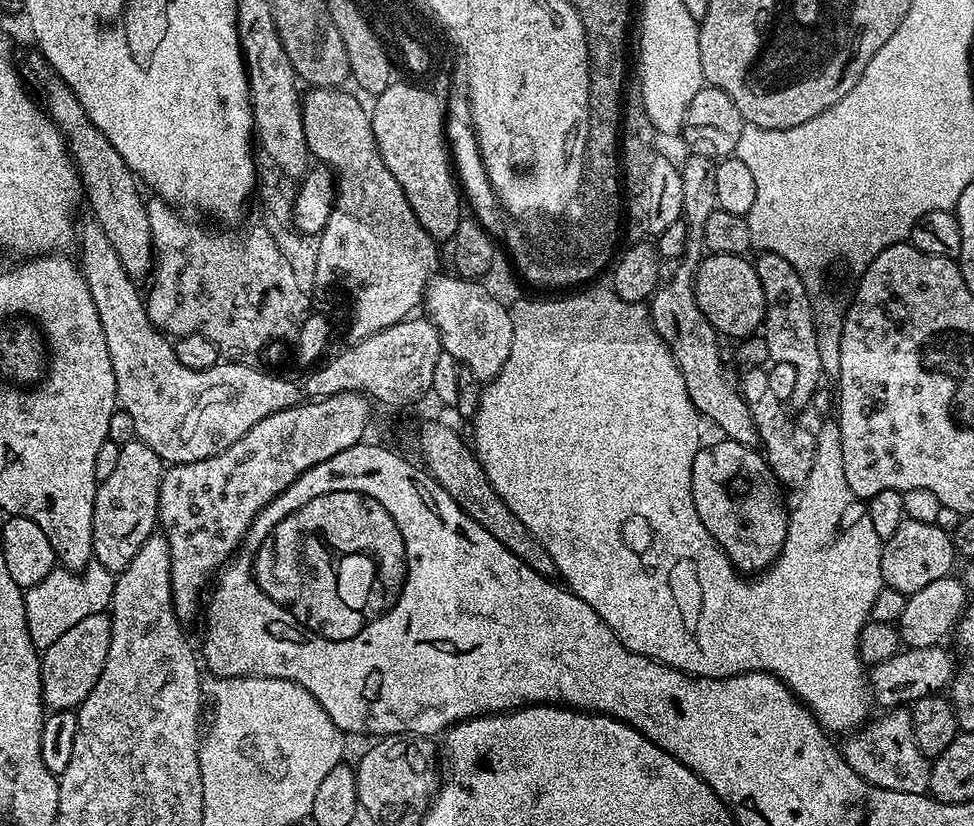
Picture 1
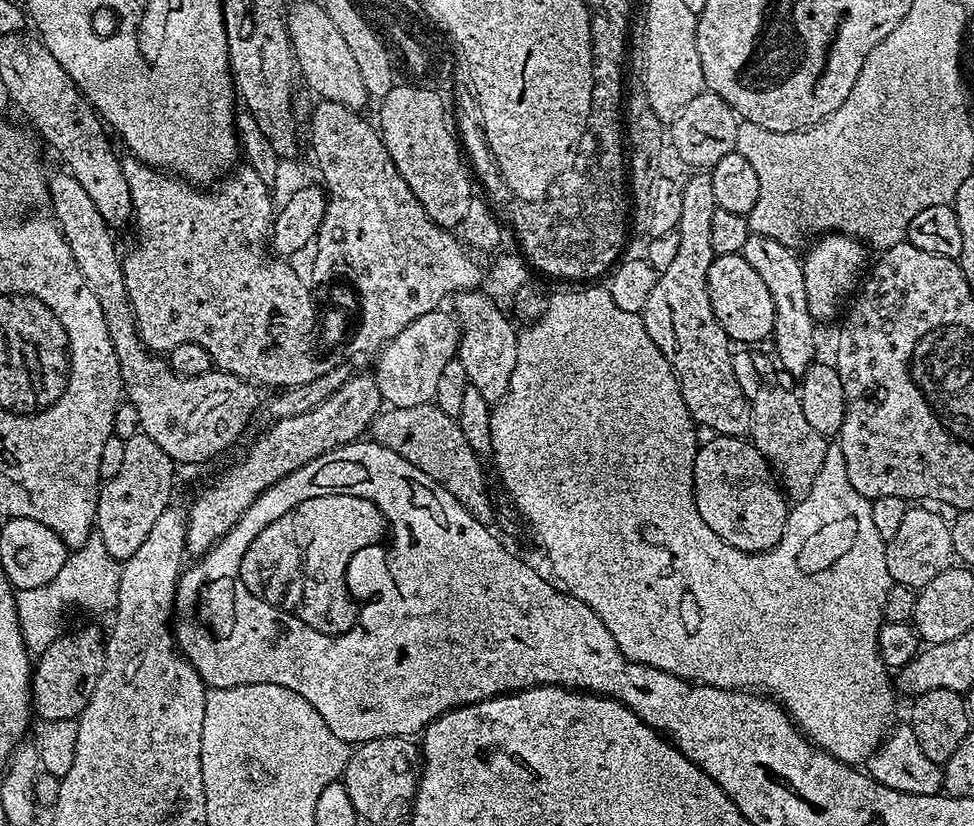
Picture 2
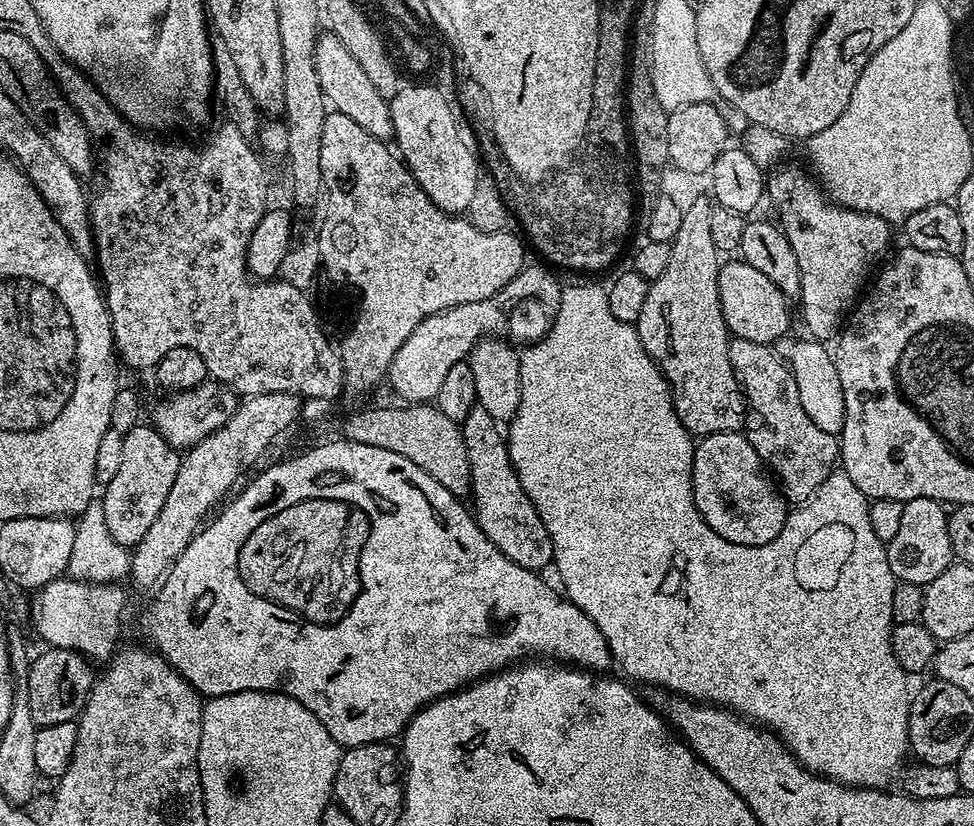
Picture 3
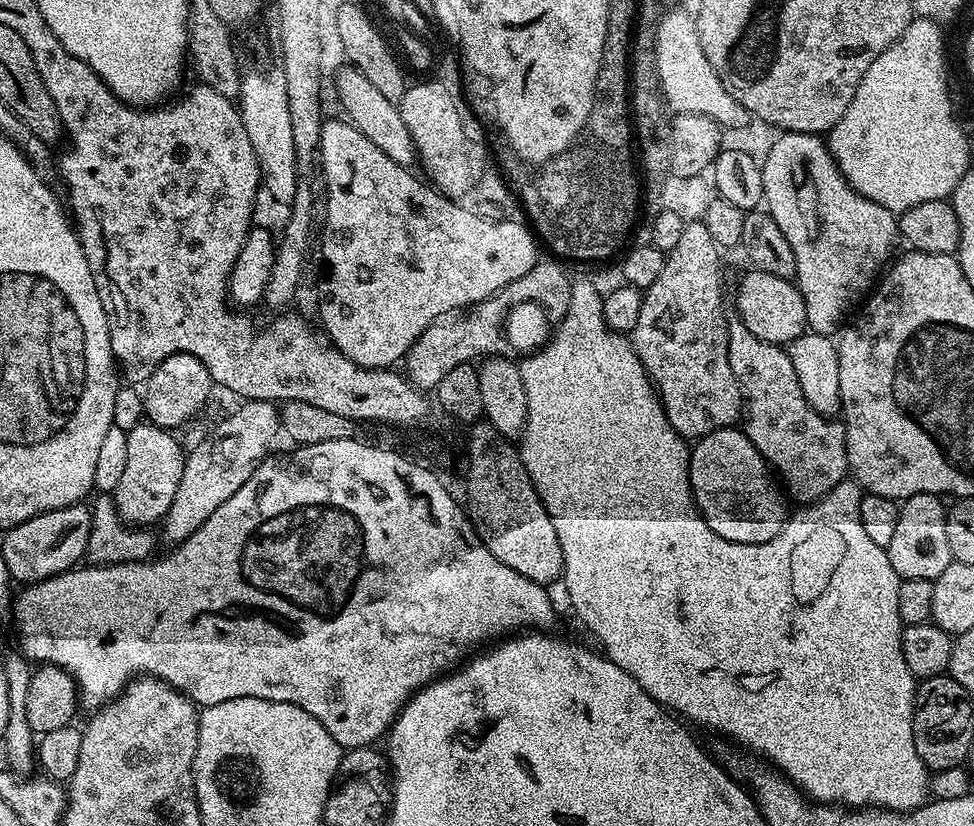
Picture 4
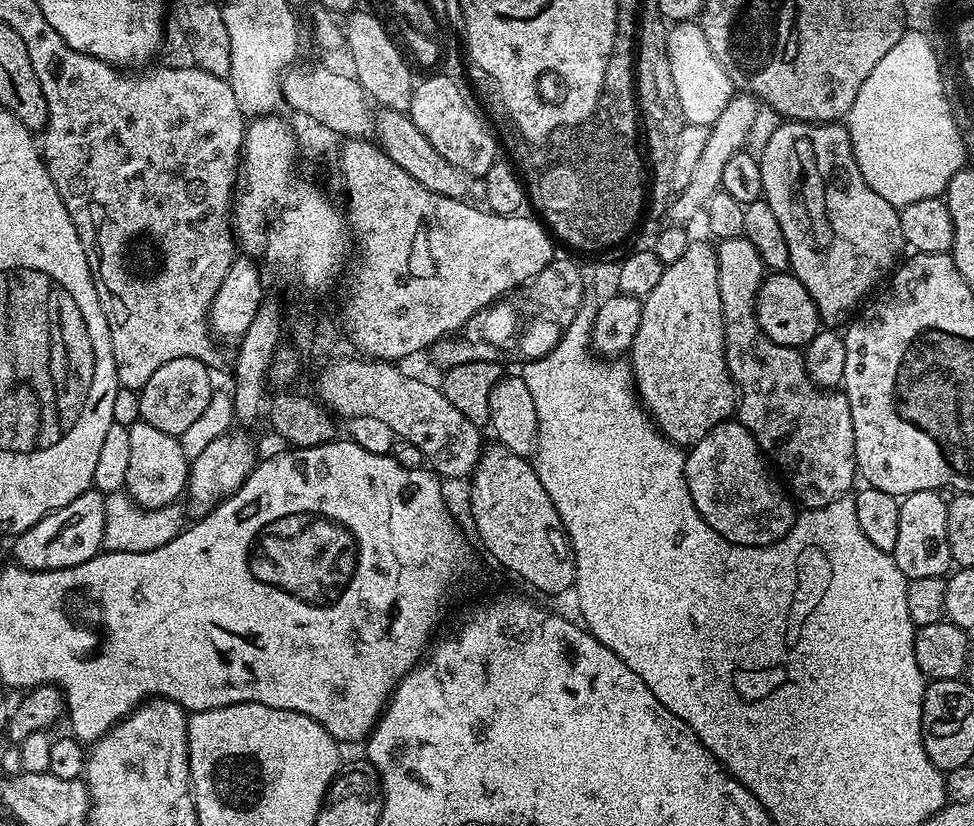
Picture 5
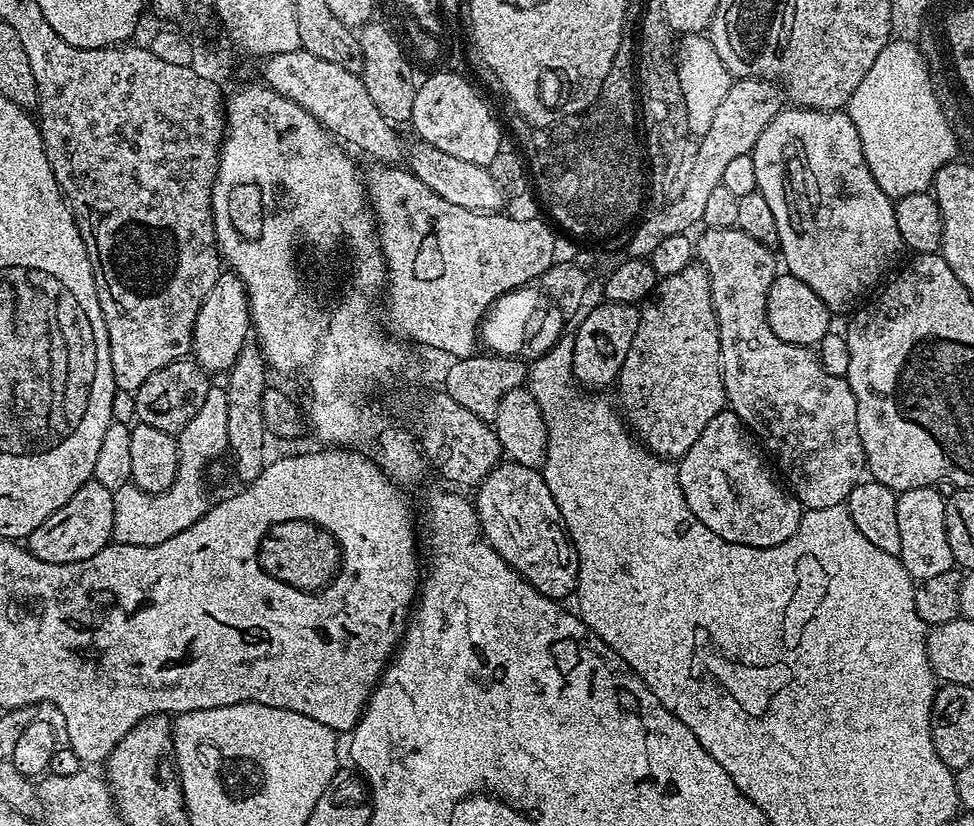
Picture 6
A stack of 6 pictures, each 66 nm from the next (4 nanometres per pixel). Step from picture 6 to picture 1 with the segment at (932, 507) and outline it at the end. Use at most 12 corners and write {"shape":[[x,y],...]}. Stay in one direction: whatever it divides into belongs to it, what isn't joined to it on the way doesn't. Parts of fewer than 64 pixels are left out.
{"shape":[[908,518],[883,541],[882,578],[911,594],[953,571],[947,531]]}

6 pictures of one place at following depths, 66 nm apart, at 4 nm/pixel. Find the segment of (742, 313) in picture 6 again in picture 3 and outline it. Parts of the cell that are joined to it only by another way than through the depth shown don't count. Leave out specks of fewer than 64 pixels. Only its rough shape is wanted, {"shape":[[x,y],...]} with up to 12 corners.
{"shape":[[728,341],[746,435],[789,505],[837,467],[769,345]]}

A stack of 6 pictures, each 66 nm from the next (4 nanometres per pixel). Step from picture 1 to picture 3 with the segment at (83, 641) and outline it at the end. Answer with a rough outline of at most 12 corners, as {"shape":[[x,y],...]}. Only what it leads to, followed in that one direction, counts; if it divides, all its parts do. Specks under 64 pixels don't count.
{"shape":[[51,646],[29,666],[37,728],[76,720],[88,704],[93,665]]}

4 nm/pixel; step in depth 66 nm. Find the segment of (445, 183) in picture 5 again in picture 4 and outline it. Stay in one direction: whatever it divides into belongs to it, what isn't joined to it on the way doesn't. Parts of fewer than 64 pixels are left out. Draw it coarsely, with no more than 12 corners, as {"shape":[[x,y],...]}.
{"shape":[[357,68],[336,76],[347,119],[386,158],[417,163],[397,101]]}

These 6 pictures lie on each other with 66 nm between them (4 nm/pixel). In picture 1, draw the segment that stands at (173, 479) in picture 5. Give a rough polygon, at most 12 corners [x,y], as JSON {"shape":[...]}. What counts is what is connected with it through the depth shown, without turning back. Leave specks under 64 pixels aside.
{"shape":[[140,439],[94,498],[92,555],[119,574],[158,528],[166,464]]}

